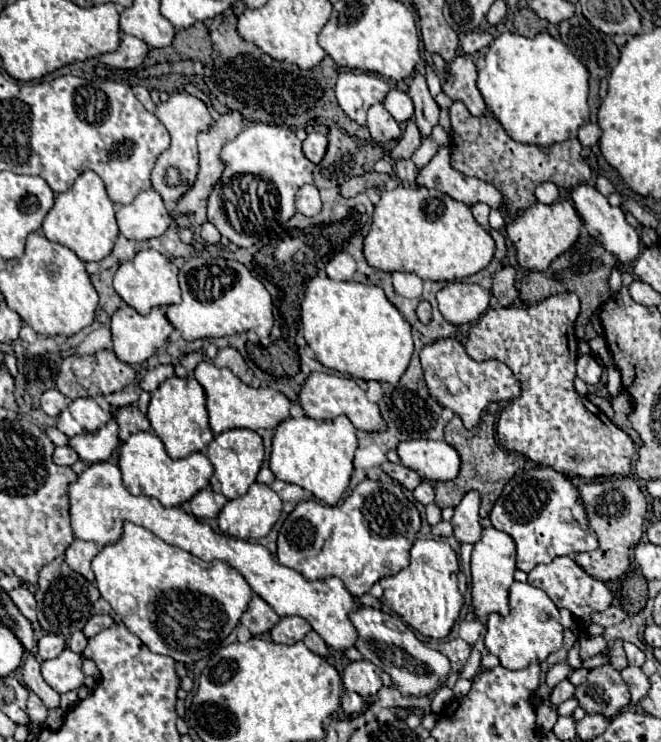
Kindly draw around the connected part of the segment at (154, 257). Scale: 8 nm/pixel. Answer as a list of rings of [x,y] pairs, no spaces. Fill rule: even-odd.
[[[151,248],[137,252],[133,260],[123,262],[119,266],[119,270],[113,278],[113,288],[139,314],[149,314],[153,306],[169,306],[169,304],[177,304],[181,300],[177,272],[173,270],[171,260]]]

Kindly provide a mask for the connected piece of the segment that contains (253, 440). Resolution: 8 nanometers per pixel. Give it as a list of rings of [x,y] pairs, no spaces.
[[[235,428],[235,430],[225,430],[221,434],[215,434],[211,444],[207,446],[207,458],[213,464],[213,476],[211,476],[211,486],[215,492],[223,494],[225,498],[233,500],[243,496],[249,486],[255,482],[255,476],[263,464],[263,440],[257,432],[245,430],[245,428]]]

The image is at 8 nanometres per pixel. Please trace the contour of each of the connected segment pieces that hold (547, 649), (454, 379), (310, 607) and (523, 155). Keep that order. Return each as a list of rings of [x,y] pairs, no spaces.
[[[513,582],[509,590],[509,604],[509,616],[489,616],[485,634],[485,646],[499,658],[501,666],[509,670],[521,670],[527,668],[531,662],[543,662],[549,654],[557,652],[563,646],[563,626],[559,622],[559,610],[543,590],[531,584]]]
[[[441,338],[421,348],[419,352],[423,378],[427,382],[429,394],[445,408],[451,408],[465,424],[465,428],[475,428],[483,408],[489,402],[504,402],[521,394],[521,384],[513,376],[507,364],[499,360],[477,362],[469,358],[465,346],[457,338]]]
[[[95,462],[69,484],[69,504],[71,504],[71,528],[79,540],[89,540],[99,546],[115,542],[121,536],[123,522],[129,520],[137,526],[151,530],[155,536],[167,544],[179,546],[201,560],[223,560],[237,568],[251,590],[259,594],[281,618],[283,616],[301,616],[311,624],[311,628],[337,652],[347,652],[357,642],[357,630],[349,620],[349,612],[359,608],[355,596],[349,594],[345,584],[339,578],[325,578],[309,582],[297,570],[287,568],[273,560],[271,552],[257,544],[231,538],[225,534],[213,532],[207,524],[199,522],[181,508],[163,508],[153,496],[133,496],[121,482],[121,470],[111,462]]]
[[[453,102],[453,106],[449,108],[449,116],[451,116],[451,138],[453,138],[453,142],[451,142],[451,164],[453,164],[453,168],[465,176],[475,176],[483,182],[497,186],[505,196],[505,210],[511,216],[515,216],[515,212],[521,212],[521,210],[533,206],[533,191],[543,182],[553,182],[559,188],[571,190],[579,184],[589,182],[589,178],[591,178],[591,168],[583,160],[581,144],[575,138],[559,142],[559,144],[551,144],[547,148],[531,146],[531,144],[519,144],[507,136],[507,132],[503,130],[503,126],[499,124],[497,118],[493,118],[493,116],[475,118],[469,114],[465,104],[461,104],[461,102]]]

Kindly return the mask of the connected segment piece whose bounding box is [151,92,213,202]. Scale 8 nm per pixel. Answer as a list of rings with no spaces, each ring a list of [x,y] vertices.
[[[177,92],[173,94],[167,102],[161,102],[155,116],[163,122],[163,126],[169,130],[171,134],[171,146],[157,158],[155,166],[153,166],[153,174],[151,174],[151,182],[153,188],[161,194],[161,198],[165,202],[177,202],[195,182],[197,178],[197,164],[199,164],[199,154],[197,154],[197,140],[195,136],[201,130],[207,130],[213,122],[207,106],[187,94],[187,92]]]

